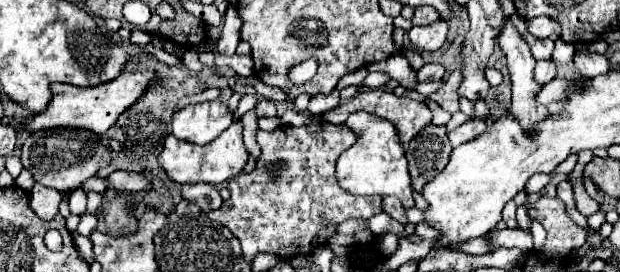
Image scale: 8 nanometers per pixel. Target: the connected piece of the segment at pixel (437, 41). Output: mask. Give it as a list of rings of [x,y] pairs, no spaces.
[[[438,19],[436,23],[432,25],[426,25],[426,27],[412,27],[408,31],[408,37],[410,37],[410,43],[416,51],[436,51],[444,45],[446,41],[446,33],[448,33],[448,25]]]

